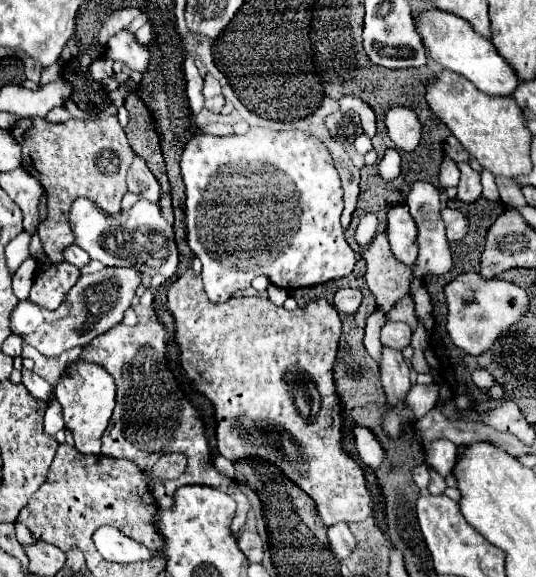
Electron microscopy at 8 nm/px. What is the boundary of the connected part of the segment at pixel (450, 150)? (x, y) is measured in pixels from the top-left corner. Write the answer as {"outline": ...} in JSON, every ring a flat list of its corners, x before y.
{"outline":[[449,136,447,138,447,148,445,154,453,160,453,162,469,162,469,154,463,150,463,146,457,142,457,138]]}

